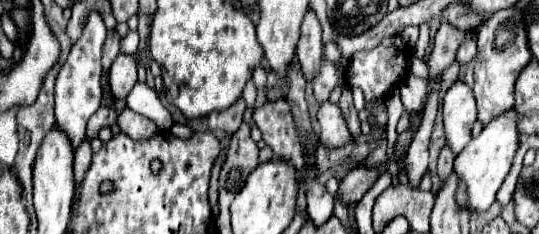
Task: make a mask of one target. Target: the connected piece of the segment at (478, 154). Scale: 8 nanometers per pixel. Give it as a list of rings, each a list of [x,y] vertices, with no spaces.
[[[504,112],[502,116],[496,116],[488,126],[482,128],[478,138],[472,138],[470,144],[456,156],[454,160],[454,172],[460,180],[460,186],[456,190],[456,204],[460,210],[472,212],[484,212],[492,206],[496,200],[496,192],[502,186],[506,174],[510,172],[516,148],[518,148],[518,126],[516,126],[516,112]]]

